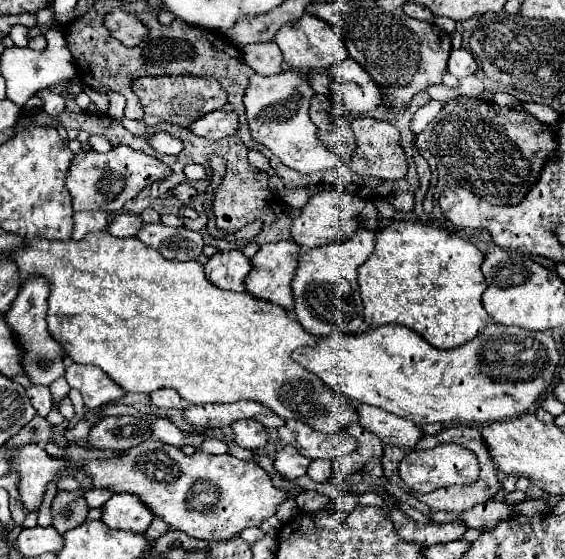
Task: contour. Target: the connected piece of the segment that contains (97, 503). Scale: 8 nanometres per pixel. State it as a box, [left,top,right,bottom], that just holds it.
[84,491,112,509]

